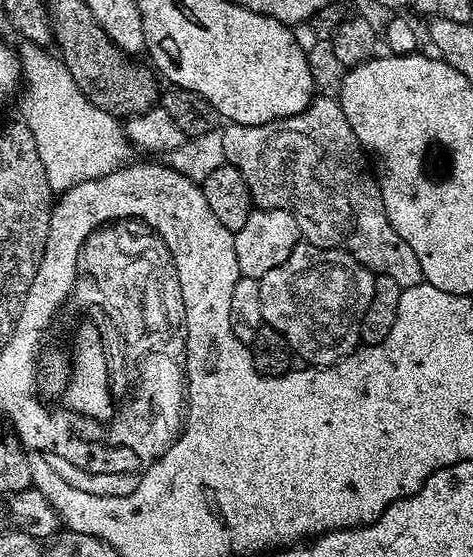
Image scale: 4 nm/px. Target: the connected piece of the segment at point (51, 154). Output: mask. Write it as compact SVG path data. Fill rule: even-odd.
M30 44L20 47L17 53L21 98L23 94L21 121L33 132L33 140L37 140L37 156L41 156L49 188L53 192L69 192L77 184L85 184L85 180L97 180L124 169L133 158L124 123L94 106L79 91L77 80L69 76L69 68L54 53Z

